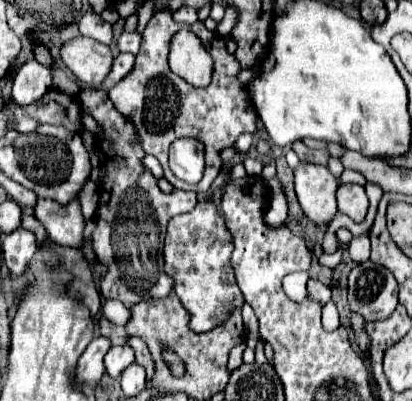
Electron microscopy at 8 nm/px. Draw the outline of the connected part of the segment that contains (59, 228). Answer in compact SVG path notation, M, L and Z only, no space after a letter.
M38 197L34 205L34 215L46 227L48 237L54 243L70 247L82 245L84 219L78 201L70 201L70 205L58 205L56 201L46 201Z

